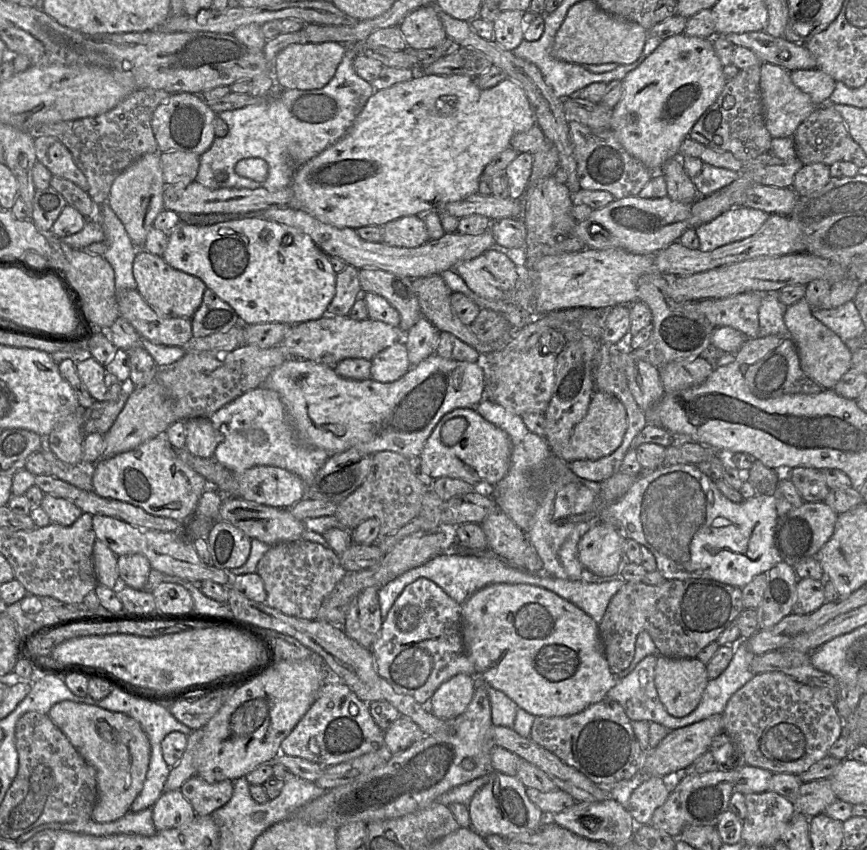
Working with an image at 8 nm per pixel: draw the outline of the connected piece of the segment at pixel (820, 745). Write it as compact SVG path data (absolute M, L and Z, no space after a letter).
M783 672L754 675L728 701L723 713L723 730L739 747L745 765L766 769L774 774L800 775L829 754L831 746L842 736L844 720L824 688L801 683Z

